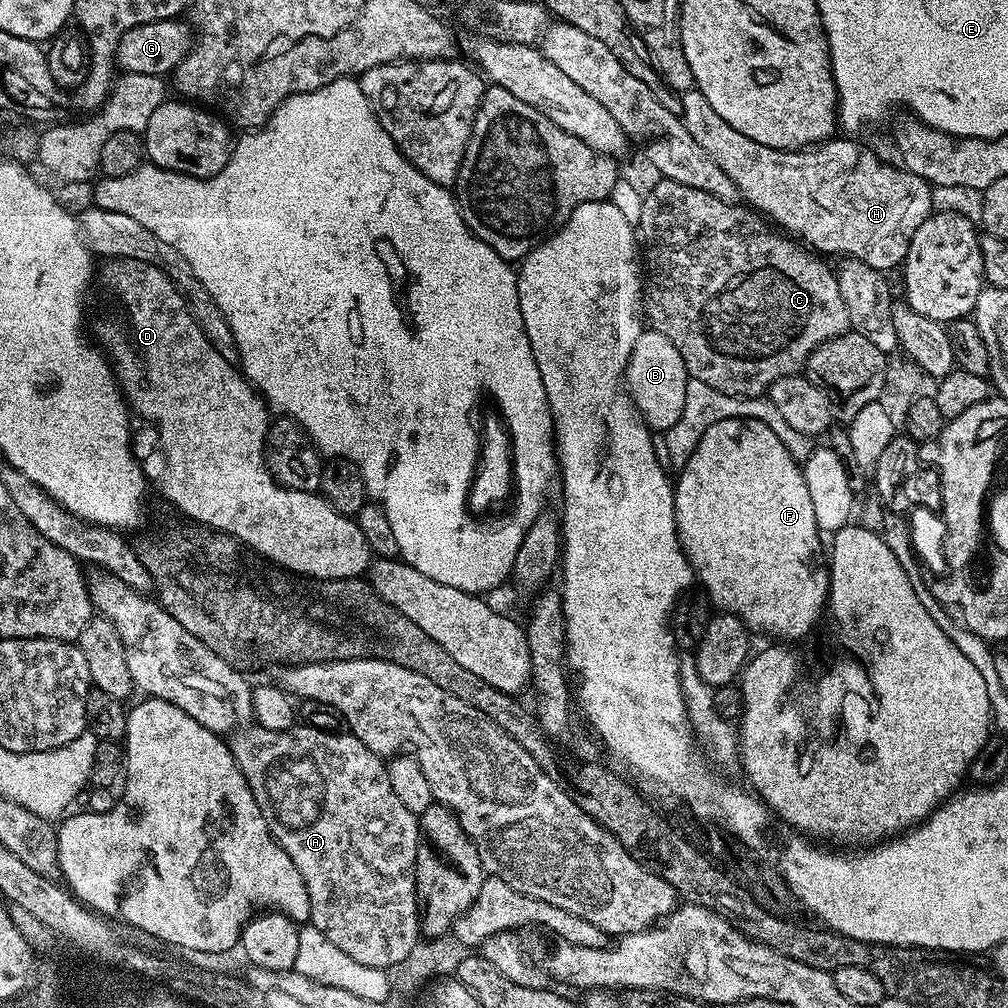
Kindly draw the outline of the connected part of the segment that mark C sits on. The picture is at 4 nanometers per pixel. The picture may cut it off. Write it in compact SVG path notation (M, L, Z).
M663 178L657 179L657 181L652 188L652 193L643 197L644 205L638 225L638 232L642 237L642 260L646 265L646 295L642 300L642 308L646 313L647 323L649 320L652 323L649 325L655 331L666 334L666 338L670 338L670 342L674 342L678 354L682 354L682 362L691 379L706 382L706 386L714 386L714 390L722 390L722 394L763 397L772 384L778 382L778 378L803 373L810 354L818 346L822 346L822 342L835 336L841 336L843 332L852 328L850 314L846 310L846 302L842 302L842 290L836 281L836 272L833 265L831 268L824 261L827 259L821 258L811 247L805 246L799 239L777 230L759 211L753 210L743 203L723 201L722 198L715 197L706 190L695 189L694 186L683 185L681 182Z

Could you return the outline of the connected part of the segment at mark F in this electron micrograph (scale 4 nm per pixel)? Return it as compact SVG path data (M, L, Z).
M739 416L738 418L726 418L722 422L714 422L706 434L702 434L702 442L694 450L690 462L686 462L684 467L679 469L677 479L674 484L676 494L676 529L680 535L680 545L684 547L684 552L688 560L692 563L692 570L697 581L704 583L704 588L708 591L707 599L713 605L717 604L717 609L732 612L740 617L749 629L760 632L769 632L772 638L783 638L785 641L796 640L799 636L804 636L812 627L821 623L824 610L821 607L821 600L828 592L828 582L830 572L827 567L820 568L820 539L822 533L814 520L814 505L810 502L810 489L806 486L806 478L801 461L795 460L790 454L790 450L766 426L766 422L761 420L751 420L748 416Z

